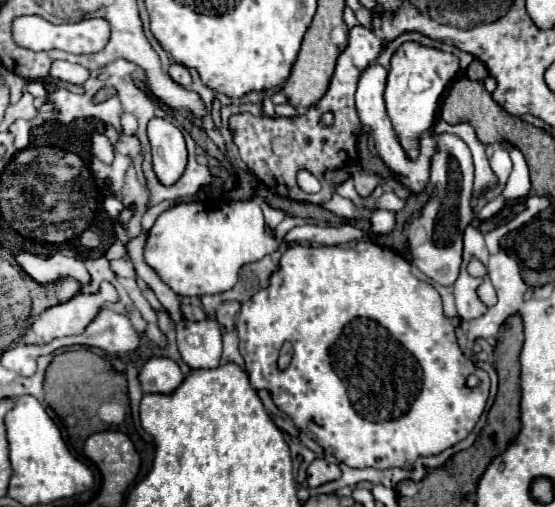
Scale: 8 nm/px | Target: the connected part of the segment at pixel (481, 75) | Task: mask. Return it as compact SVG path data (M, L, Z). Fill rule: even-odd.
M473 59L473 63L465 71L465 77L469 77L469 79L485 79L487 75L489 75L489 71L479 59Z

